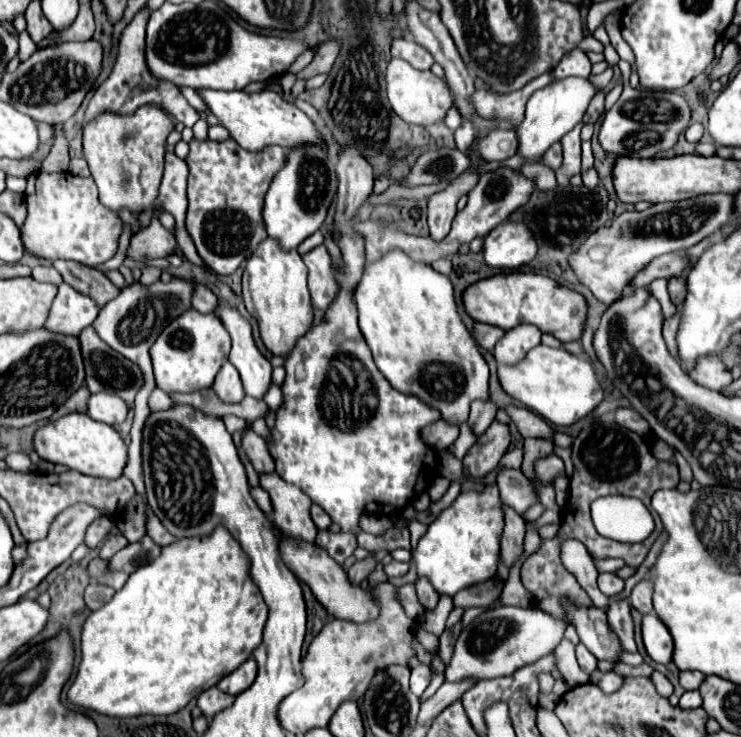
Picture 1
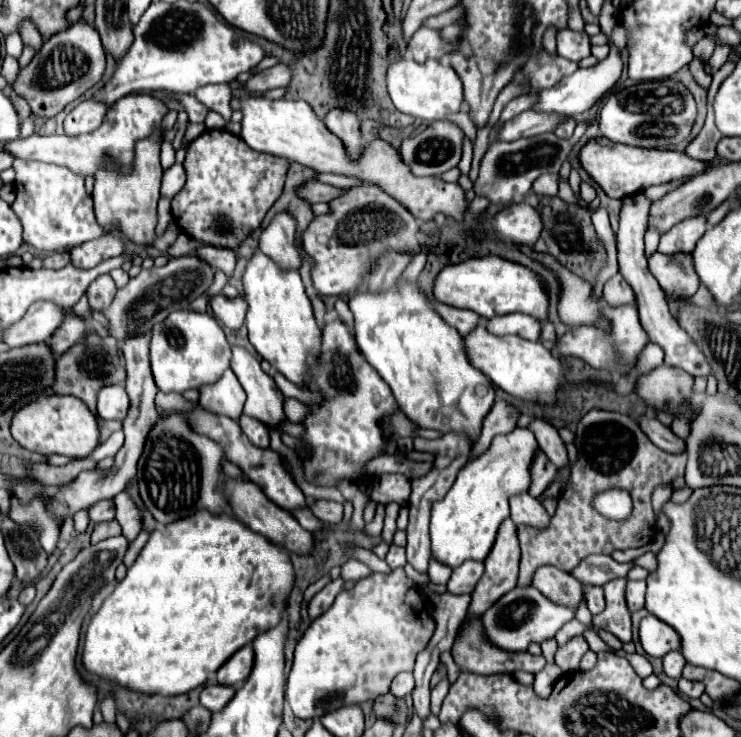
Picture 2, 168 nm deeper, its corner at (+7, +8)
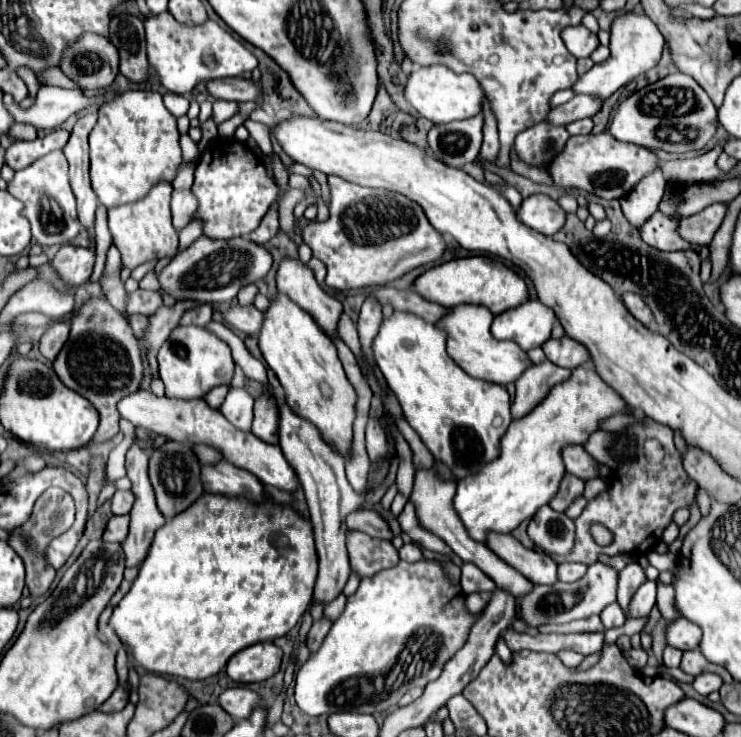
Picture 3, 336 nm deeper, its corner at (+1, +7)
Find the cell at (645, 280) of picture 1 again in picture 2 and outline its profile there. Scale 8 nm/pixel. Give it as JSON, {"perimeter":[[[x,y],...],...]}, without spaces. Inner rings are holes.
{"perimeter":[[[694,216],[688,220],[682,220],[680,224],[672,226],[668,232],[662,234],[658,252],[674,254],[674,252],[692,252],[696,248],[696,242],[706,232],[706,216]]]}

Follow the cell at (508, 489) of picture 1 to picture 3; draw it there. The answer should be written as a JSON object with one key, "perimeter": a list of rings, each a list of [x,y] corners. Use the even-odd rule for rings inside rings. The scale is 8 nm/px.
{"perimeter":[[[544,505],[528,523],[530,539],[548,553],[566,555],[574,545],[574,523],[564,513]]]}

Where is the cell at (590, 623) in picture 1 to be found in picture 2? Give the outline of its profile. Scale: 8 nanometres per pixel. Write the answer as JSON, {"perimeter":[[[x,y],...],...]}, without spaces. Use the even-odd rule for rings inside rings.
{"perimeter":[[[540,566],[532,576],[532,586],[538,588],[544,596],[572,608],[578,608],[582,600],[582,584],[570,574],[552,566]]]}

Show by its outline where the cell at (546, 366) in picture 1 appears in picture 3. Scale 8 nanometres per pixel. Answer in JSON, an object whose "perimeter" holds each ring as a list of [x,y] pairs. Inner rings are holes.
{"perimeter":[[[456,305],[450,309],[450,317],[442,319],[438,327],[448,331],[448,355],[472,377],[486,379],[498,385],[516,383],[518,377],[532,367],[528,353],[522,351],[514,341],[498,341],[490,333],[494,315],[482,305]]]}

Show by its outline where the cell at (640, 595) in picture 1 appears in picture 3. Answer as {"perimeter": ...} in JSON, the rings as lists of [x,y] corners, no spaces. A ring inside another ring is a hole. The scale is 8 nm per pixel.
{"perimeter":[[[646,581],[640,585],[640,589],[634,593],[630,601],[630,615],[632,617],[648,617],[656,603],[656,583]]]}

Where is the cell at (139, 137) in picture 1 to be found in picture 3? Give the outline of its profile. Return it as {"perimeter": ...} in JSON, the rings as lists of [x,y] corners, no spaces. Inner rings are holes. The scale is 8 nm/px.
{"perimeter":[[[158,181],[142,201],[118,205],[108,211],[108,229],[112,233],[112,243],[118,247],[124,267],[134,269],[150,259],[172,257],[176,253],[178,233],[172,227],[170,193],[172,185],[168,181]]]}

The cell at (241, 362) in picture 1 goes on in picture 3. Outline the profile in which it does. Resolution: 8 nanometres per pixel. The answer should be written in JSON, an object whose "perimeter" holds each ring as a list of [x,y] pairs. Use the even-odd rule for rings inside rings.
{"perimeter":[[[278,399],[278,435],[280,435],[280,449],[286,455],[288,463],[294,467],[300,485],[306,495],[310,519],[314,525],[314,541],[316,541],[316,553],[318,553],[318,579],[314,589],[314,601],[328,603],[334,597],[342,593],[342,587],[350,575],[350,563],[348,563],[348,551],[346,551],[346,525],[344,519],[348,513],[362,509],[364,505],[376,505],[387,489],[394,483],[399,465],[399,457],[396,455],[390,465],[386,478],[367,495],[358,495],[344,473],[344,459],[324,443],[320,437],[320,431],[310,421],[298,417],[284,399]]]}

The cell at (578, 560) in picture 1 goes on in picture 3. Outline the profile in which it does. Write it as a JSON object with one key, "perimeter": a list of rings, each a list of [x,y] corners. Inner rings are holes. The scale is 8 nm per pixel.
{"perimeter":[[[618,603],[606,605],[606,607],[602,609],[602,613],[600,613],[600,619],[602,619],[602,623],[604,623],[604,627],[606,627],[606,629],[624,625],[624,613],[622,613],[622,609],[620,609],[620,605],[618,605]]]}

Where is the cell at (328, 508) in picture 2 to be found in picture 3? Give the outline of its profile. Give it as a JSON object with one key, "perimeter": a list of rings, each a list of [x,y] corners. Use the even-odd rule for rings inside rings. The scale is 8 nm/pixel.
{"perimeter":[[[360,509],[354,511],[346,517],[346,527],[354,529],[354,531],[362,531],[368,533],[370,537],[378,537],[378,539],[392,539],[392,533],[388,529],[388,525],[384,523],[384,519],[370,509]]]}

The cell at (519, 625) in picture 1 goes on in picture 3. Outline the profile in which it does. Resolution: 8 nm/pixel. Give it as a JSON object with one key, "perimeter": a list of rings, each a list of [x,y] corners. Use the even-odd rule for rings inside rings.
{"perimeter":[[[600,561],[588,567],[588,573],[574,583],[554,583],[554,585],[538,585],[530,593],[520,599],[518,613],[520,619],[528,627],[540,627],[546,623],[570,623],[576,619],[586,619],[590,615],[598,615],[606,605],[616,601],[616,579],[618,573]]]}

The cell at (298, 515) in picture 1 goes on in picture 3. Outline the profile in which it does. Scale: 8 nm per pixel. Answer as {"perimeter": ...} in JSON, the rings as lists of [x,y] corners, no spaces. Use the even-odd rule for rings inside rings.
{"perimeter":[[[138,389],[136,393],[130,393],[122,397],[122,401],[118,401],[118,413],[120,417],[128,419],[134,427],[148,429],[154,435],[164,435],[164,437],[192,443],[192,445],[206,443],[218,449],[224,455],[224,459],[230,461],[232,465],[254,473],[264,485],[272,485],[288,493],[294,493],[300,485],[294,469],[290,467],[290,463],[286,461],[278,445],[264,443],[262,439],[254,437],[250,431],[236,429],[234,425],[230,425],[230,421],[226,421],[226,417],[222,417],[218,409],[208,407],[204,399],[188,399],[188,401],[168,399],[168,397],[156,397],[152,391]]]}

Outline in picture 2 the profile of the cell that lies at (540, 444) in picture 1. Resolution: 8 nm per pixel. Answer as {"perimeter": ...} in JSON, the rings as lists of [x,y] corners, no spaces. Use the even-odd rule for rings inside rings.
{"perimeter":[[[540,450],[536,452],[534,464],[532,464],[532,486],[530,486],[530,496],[538,498],[544,494],[544,490],[554,482],[558,468],[546,458],[546,454]]]}

